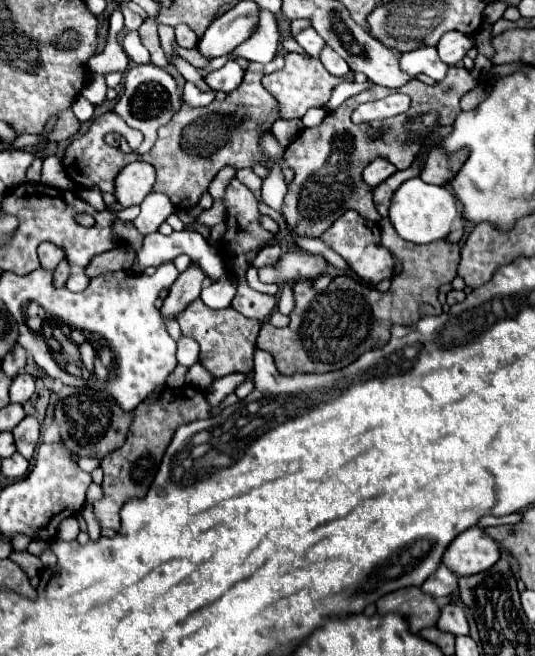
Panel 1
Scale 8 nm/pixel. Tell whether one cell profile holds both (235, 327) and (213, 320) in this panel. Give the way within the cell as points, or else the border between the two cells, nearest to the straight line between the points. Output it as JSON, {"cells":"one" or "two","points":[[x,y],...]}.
{"cells":"one","points":[[222,313]]}

